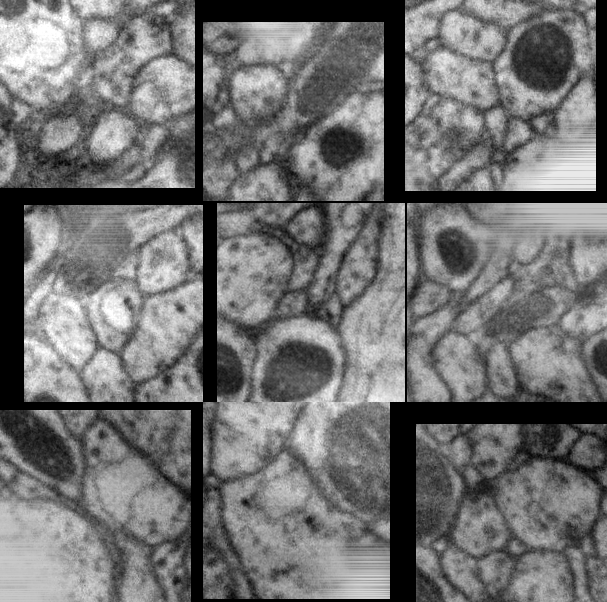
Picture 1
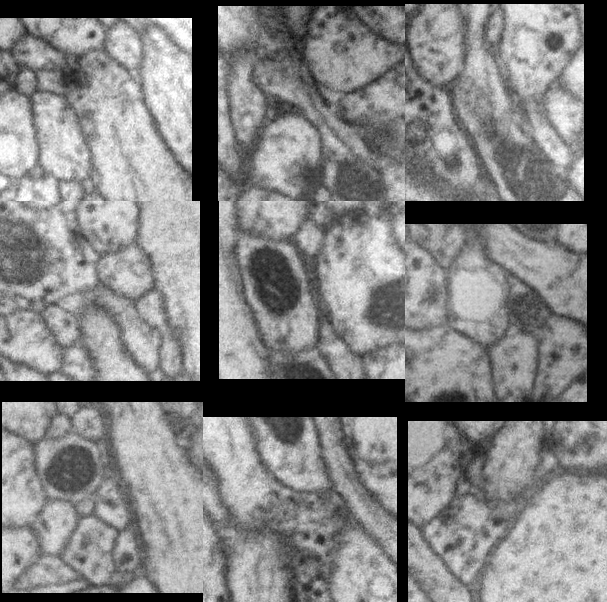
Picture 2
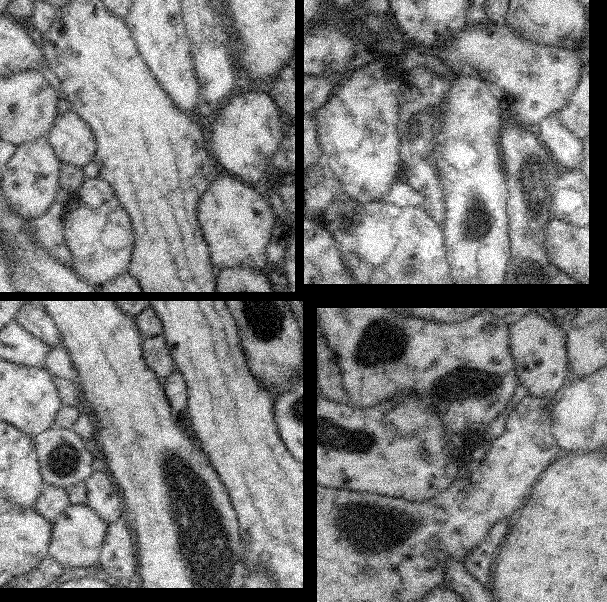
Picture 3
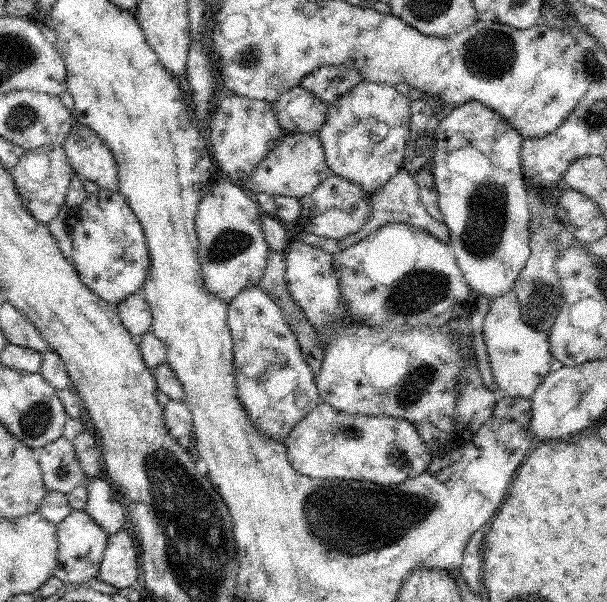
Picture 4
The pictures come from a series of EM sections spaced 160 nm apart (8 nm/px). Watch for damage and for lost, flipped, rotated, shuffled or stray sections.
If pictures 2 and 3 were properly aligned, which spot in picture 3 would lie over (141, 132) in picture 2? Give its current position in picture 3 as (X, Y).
(143, 105)

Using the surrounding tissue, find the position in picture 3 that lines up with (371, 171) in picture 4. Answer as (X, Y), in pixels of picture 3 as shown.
(352, 154)

